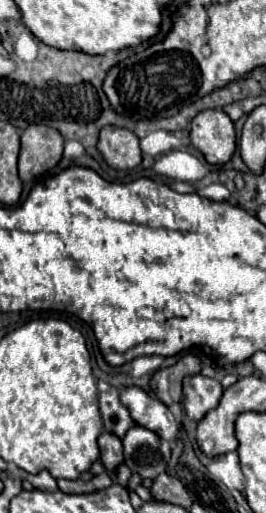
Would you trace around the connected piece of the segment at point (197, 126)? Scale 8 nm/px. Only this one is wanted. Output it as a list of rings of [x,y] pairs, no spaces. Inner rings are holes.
[[[205,109],[197,113],[197,117],[191,121],[189,139],[211,165],[227,163],[235,153],[237,143],[233,121],[221,109]]]

